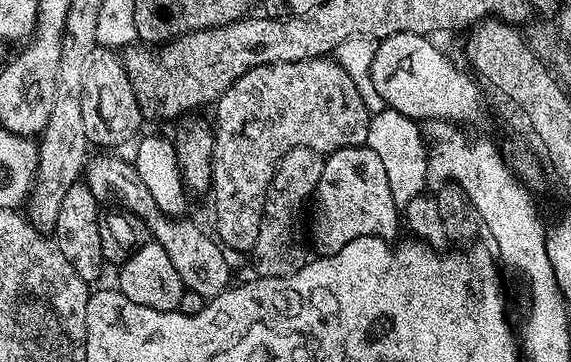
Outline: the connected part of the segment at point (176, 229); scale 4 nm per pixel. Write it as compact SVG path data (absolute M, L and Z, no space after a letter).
M104 152L101 158L93 157L86 166L86 185L94 194L97 202L112 208L129 210L137 214L148 225L149 235L166 250L175 271L181 276L185 290L198 292L205 300L217 298L222 291L229 289L230 271L224 255L225 247L211 233L192 222L180 222L179 217L163 214L150 196L150 188L142 184L135 165L131 161L123 162L115 158L115 153Z

